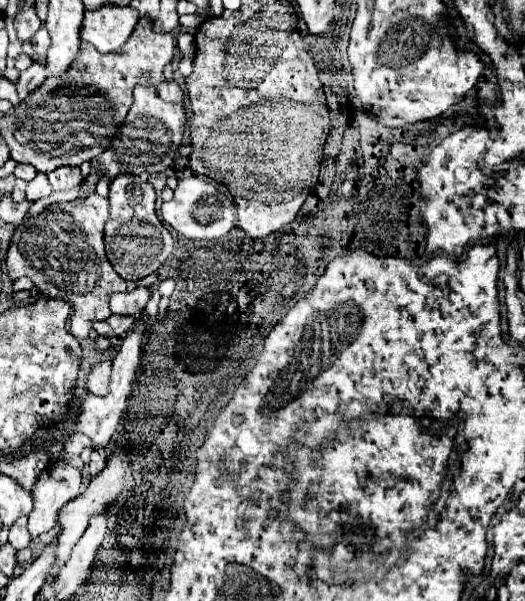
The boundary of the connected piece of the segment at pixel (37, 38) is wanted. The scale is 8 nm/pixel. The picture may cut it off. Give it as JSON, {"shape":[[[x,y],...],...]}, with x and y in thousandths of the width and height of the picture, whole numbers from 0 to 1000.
{"shape":[[[78,45],[74,52],[70,52],[70,58],[63,58],[63,65],[59,65],[59,72],[63,72],[63,78],[67,78],[67,85],[74,88],[74,105],[86,105],[86,88],[90,88],[90,82],[93,82],[93,55],[86,52],[86,45]]]}

